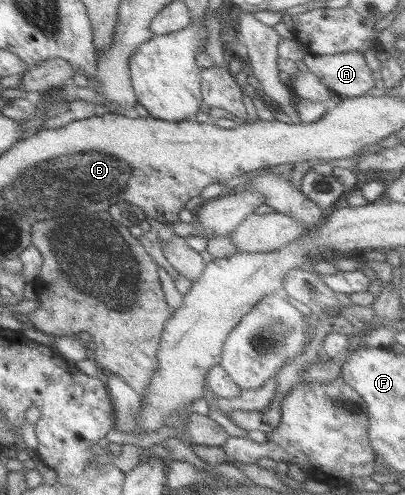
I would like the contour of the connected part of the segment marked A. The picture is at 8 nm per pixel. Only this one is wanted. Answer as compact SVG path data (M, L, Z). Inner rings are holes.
M304 52L301 60L306 69L332 92L335 99L360 97L376 86L370 76L371 69L360 52L321 56Z

